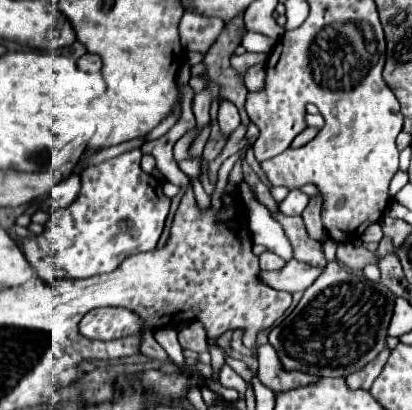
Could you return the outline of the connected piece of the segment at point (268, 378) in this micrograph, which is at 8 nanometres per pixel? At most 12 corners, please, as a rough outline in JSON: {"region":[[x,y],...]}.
{"region":[[270,345],[259,346],[258,379],[274,393],[318,383],[298,371],[282,371]]}

